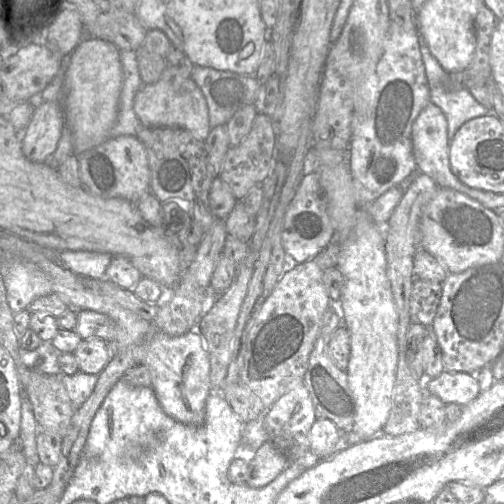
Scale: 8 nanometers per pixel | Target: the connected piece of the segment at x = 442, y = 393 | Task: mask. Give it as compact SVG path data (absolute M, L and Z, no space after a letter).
M445 371L437 378L425 379L423 388L446 405L455 403L462 407L472 402L481 392L476 375L464 372Z

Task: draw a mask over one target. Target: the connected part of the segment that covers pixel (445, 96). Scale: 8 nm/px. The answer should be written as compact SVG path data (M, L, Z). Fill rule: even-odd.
M419 33L419 42L420 42L420 51L421 51L422 59L425 65L426 75L429 81L430 99L434 105L436 105L438 108L441 109L441 111L443 112L447 120L447 137L450 145L450 141L453 139L458 129L467 121L474 119L476 117L481 117L485 115L495 115L495 116L497 115L493 109L488 109L482 106L480 103L478 103L476 99L473 97L473 95L470 93L470 91L465 87L448 89L448 83L449 83L448 72L440 66L436 58L432 55L424 38L421 36L420 33Z

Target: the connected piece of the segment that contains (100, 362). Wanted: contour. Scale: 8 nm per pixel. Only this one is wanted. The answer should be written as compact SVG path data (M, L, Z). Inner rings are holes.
M100 338L83 339L74 351L79 371L98 375L112 356L112 347Z

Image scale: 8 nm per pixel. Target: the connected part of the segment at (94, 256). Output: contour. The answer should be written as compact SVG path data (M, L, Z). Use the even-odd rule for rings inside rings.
M82 250L57 252L60 263L76 275L90 279L106 279L106 270L112 261L111 254Z

